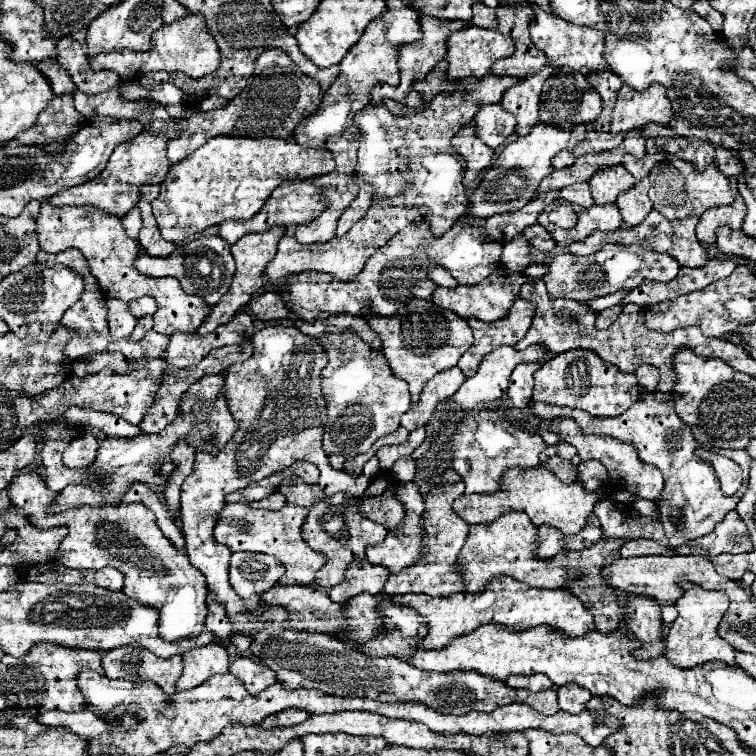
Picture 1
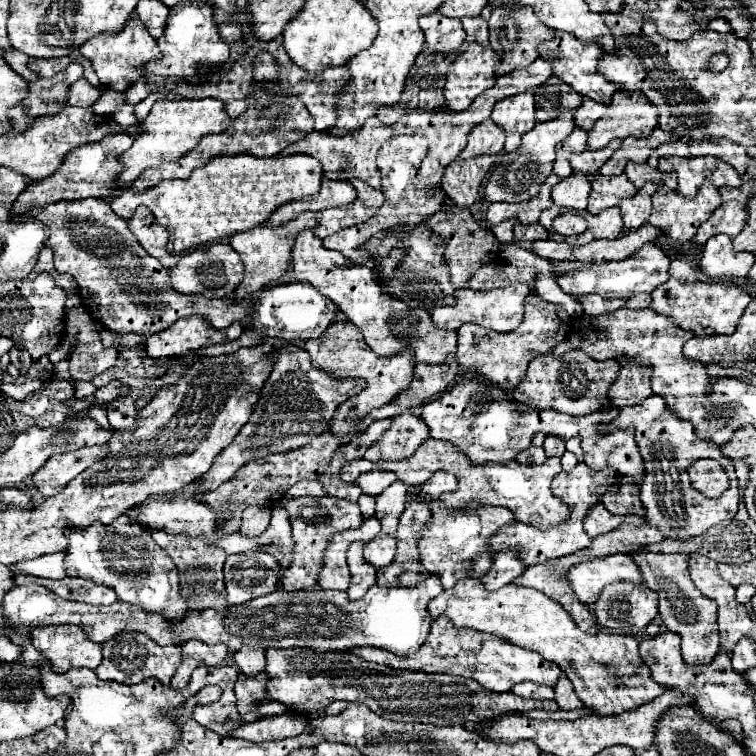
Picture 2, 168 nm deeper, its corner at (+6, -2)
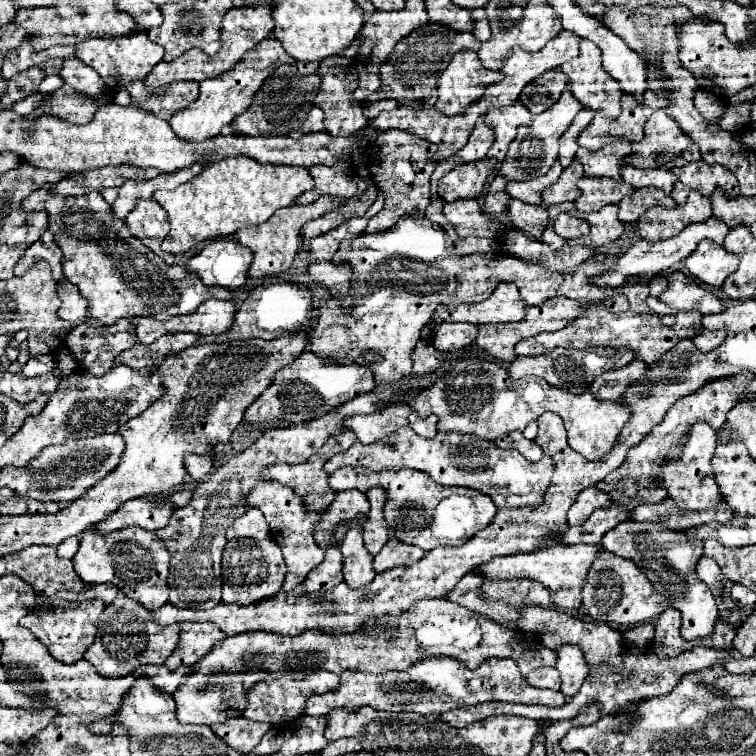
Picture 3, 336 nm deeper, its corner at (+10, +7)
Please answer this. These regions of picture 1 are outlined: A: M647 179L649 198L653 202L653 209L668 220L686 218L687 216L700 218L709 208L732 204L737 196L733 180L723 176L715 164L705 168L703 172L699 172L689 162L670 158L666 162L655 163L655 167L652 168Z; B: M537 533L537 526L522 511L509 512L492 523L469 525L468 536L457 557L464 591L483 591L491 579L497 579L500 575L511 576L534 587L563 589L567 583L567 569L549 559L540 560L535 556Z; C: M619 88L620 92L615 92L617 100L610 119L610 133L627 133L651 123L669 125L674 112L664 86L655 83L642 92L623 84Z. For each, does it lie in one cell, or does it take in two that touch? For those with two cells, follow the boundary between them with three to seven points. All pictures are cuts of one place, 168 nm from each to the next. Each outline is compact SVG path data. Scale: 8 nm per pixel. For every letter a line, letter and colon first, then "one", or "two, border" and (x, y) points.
A: one
B: one
C: one

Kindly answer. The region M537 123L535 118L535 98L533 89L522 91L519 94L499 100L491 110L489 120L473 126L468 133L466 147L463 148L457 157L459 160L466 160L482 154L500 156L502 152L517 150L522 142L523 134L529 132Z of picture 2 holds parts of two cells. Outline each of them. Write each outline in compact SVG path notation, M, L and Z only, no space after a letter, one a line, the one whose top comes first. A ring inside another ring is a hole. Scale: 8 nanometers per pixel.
M533 89L499 100L491 110L490 119L502 126L506 133L503 152L517 150L523 134L537 123L535 118L535 98Z
M492 119L486 120L477 126L473 126L468 133L466 147L457 157L466 160L482 154L500 156L504 149L506 133L502 126L498 126Z

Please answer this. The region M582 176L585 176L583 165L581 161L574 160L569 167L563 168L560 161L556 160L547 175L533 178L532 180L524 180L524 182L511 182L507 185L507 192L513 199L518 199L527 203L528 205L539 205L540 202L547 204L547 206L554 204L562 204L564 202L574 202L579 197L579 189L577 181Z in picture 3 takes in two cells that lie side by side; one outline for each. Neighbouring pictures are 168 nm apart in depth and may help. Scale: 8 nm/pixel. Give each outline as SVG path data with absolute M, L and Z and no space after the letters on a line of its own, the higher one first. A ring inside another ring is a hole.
M556 160L547 175L533 178L532 180L524 180L524 182L511 182L507 185L507 192L513 199L518 199L528 205L539 205L543 202L541 196L544 189L553 185L560 178L563 167L560 161Z
M574 160L569 167L563 168L560 178L553 185L544 189L542 193L543 203L547 206L574 202L579 197L577 181L585 176L581 161Z

